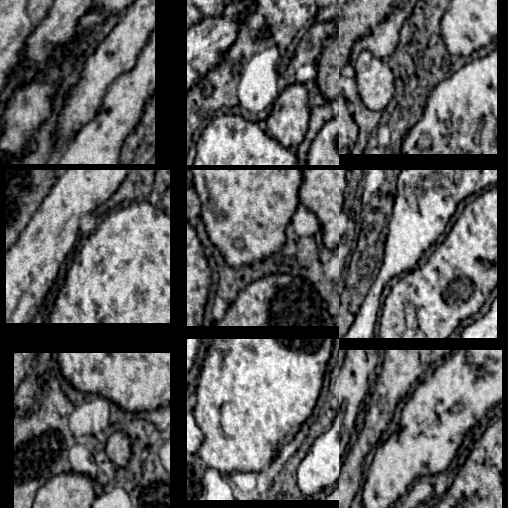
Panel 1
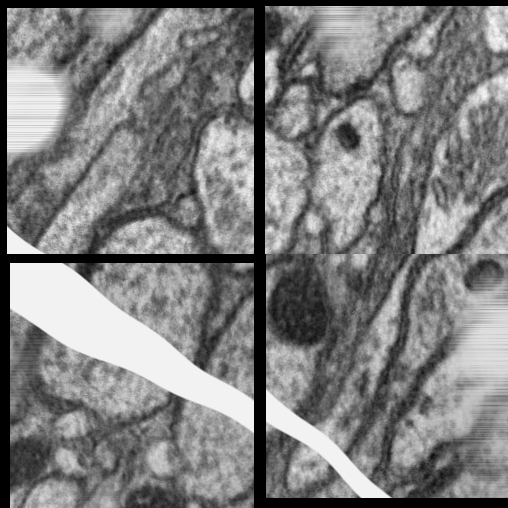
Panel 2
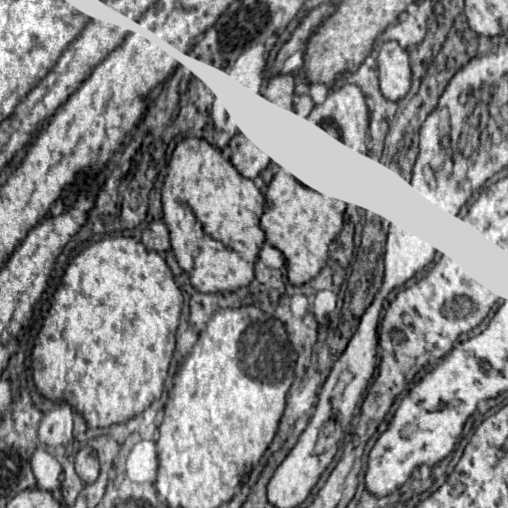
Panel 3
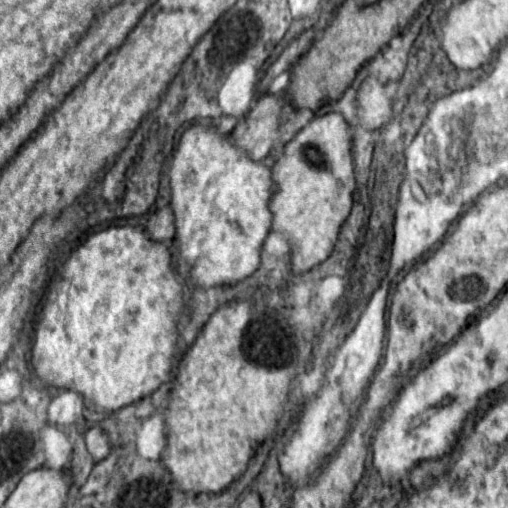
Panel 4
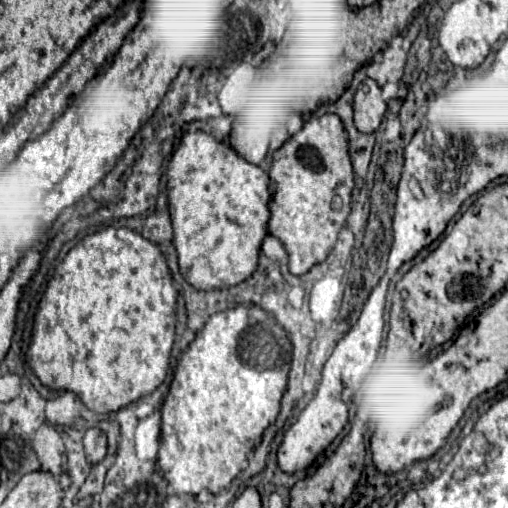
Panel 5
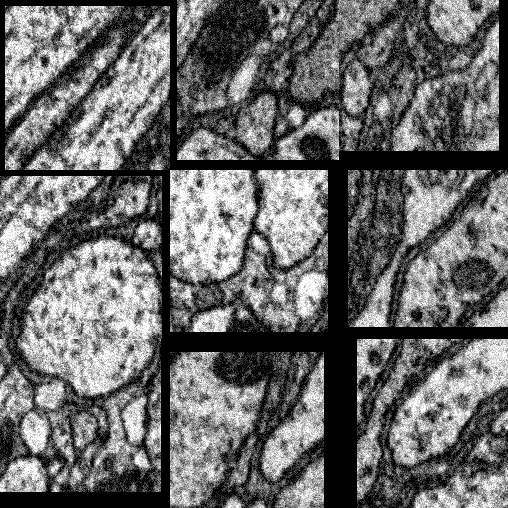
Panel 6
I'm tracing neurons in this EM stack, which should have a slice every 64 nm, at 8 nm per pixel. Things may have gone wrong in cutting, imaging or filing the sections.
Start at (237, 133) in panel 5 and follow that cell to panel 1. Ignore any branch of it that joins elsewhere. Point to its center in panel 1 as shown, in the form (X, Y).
(288, 125)

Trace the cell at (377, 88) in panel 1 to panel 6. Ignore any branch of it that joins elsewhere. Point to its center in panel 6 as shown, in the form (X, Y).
(357, 88)

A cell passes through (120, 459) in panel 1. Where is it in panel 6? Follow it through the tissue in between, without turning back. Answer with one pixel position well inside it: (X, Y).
(84, 427)

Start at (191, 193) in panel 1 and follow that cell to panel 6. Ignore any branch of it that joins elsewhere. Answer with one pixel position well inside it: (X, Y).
(149, 236)

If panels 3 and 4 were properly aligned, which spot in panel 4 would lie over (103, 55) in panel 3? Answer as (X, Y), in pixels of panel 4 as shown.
(107, 48)

